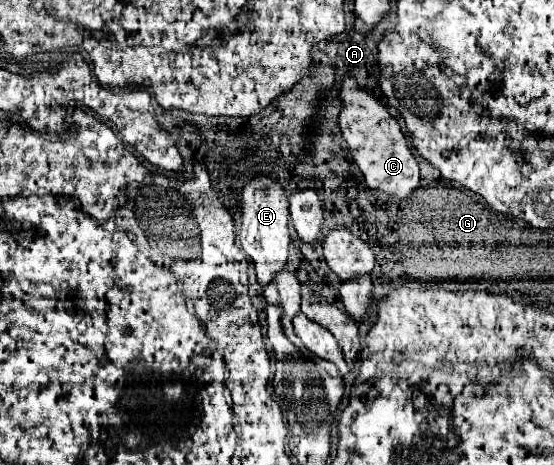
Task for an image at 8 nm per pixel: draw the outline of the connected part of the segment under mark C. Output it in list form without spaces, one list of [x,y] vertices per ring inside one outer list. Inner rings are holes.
[[[346,77],[340,89],[342,111],[340,111],[340,129],[348,143],[348,151],[370,189],[382,191],[390,197],[406,199],[420,183],[420,169],[418,161],[414,159],[406,135],[400,131],[398,121],[388,113],[386,105],[380,103],[370,93],[362,91],[352,77]]]

